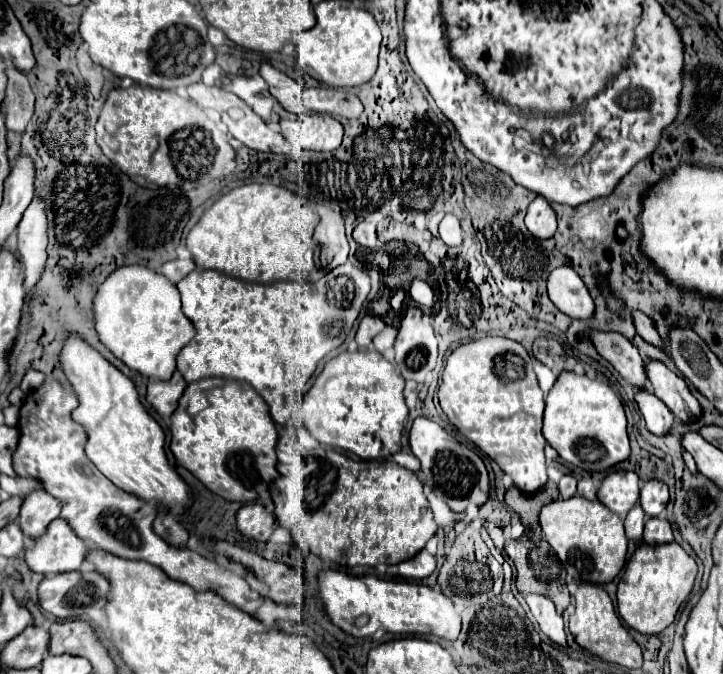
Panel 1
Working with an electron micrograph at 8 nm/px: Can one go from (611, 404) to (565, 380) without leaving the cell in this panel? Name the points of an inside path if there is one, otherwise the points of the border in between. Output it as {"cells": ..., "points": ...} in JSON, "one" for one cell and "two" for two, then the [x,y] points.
{"cells":"one","points":[[611,403],[593,398]]}

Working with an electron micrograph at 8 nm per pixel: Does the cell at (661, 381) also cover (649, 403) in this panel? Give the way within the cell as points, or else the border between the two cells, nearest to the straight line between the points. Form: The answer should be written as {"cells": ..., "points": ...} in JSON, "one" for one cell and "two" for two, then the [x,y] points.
{"cells":"two","points":[[648,388],[668,406],[676,420]]}

